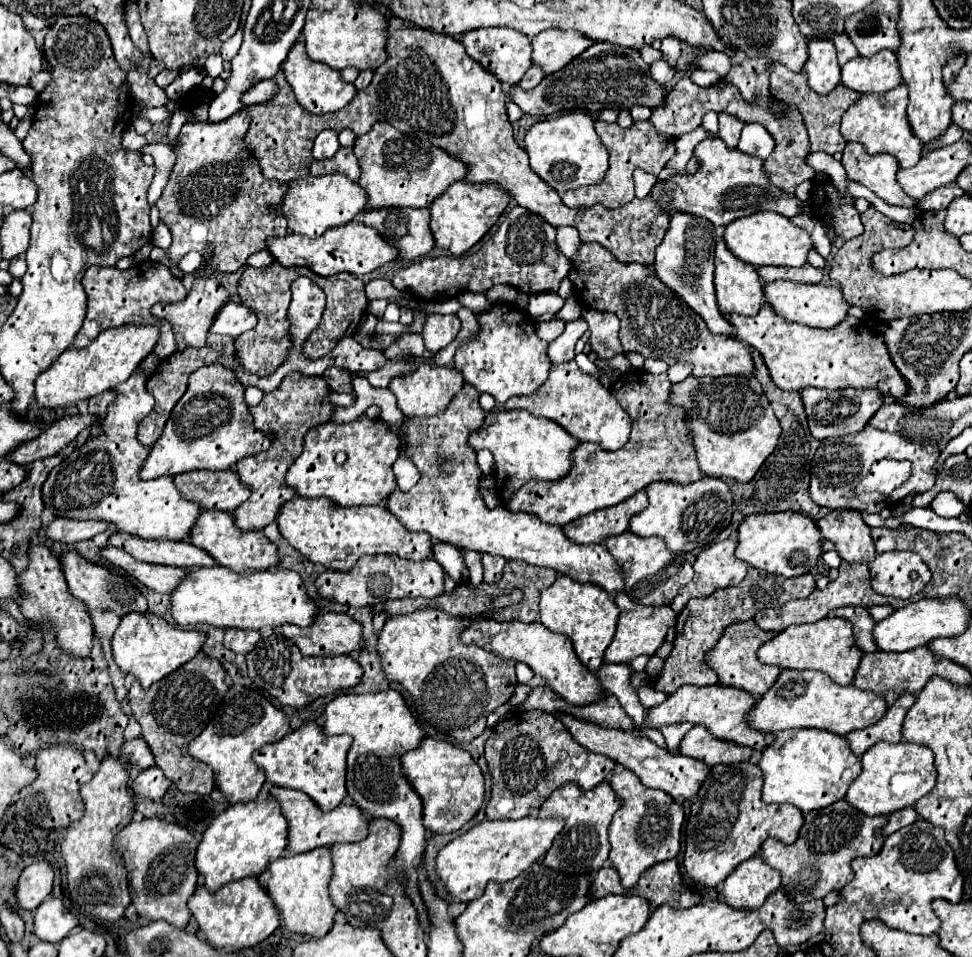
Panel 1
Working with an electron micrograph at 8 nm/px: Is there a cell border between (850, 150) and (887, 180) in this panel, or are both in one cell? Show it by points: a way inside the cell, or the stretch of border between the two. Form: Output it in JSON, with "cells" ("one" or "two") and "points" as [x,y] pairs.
{"cells":"one","points":[[859,176]]}

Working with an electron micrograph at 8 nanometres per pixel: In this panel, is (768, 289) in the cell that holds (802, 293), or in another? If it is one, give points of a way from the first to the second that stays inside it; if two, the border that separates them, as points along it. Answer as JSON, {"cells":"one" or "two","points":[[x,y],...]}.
{"cells":"one","points":[[785,292]]}

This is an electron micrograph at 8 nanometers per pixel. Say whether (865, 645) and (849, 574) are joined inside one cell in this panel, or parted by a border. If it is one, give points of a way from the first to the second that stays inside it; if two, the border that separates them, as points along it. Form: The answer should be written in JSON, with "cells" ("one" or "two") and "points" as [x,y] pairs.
{"cells":"two","points":[[843,607],[864,606],[865,608],[869,609]]}

